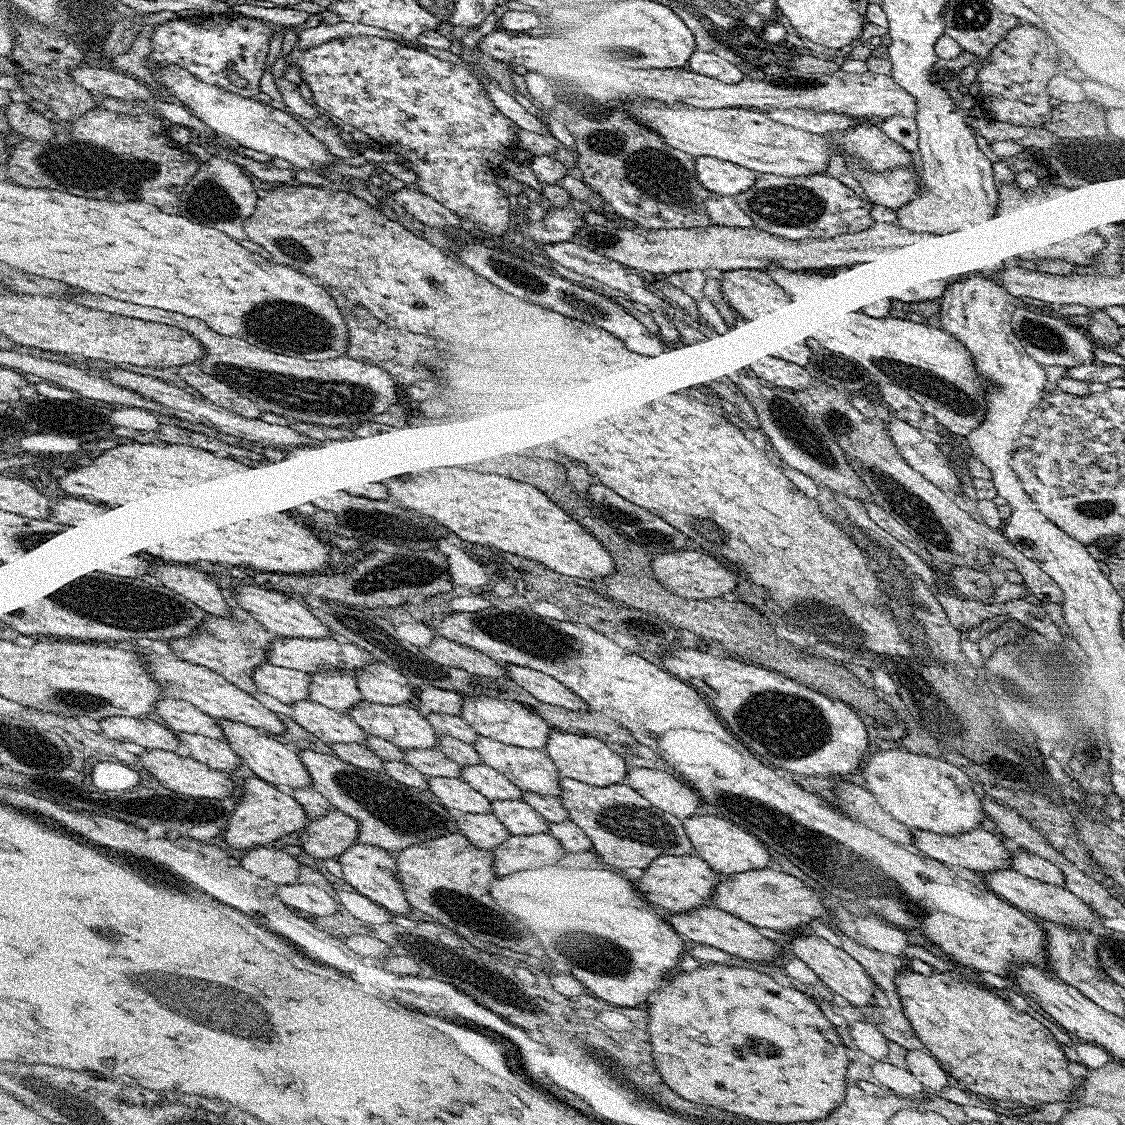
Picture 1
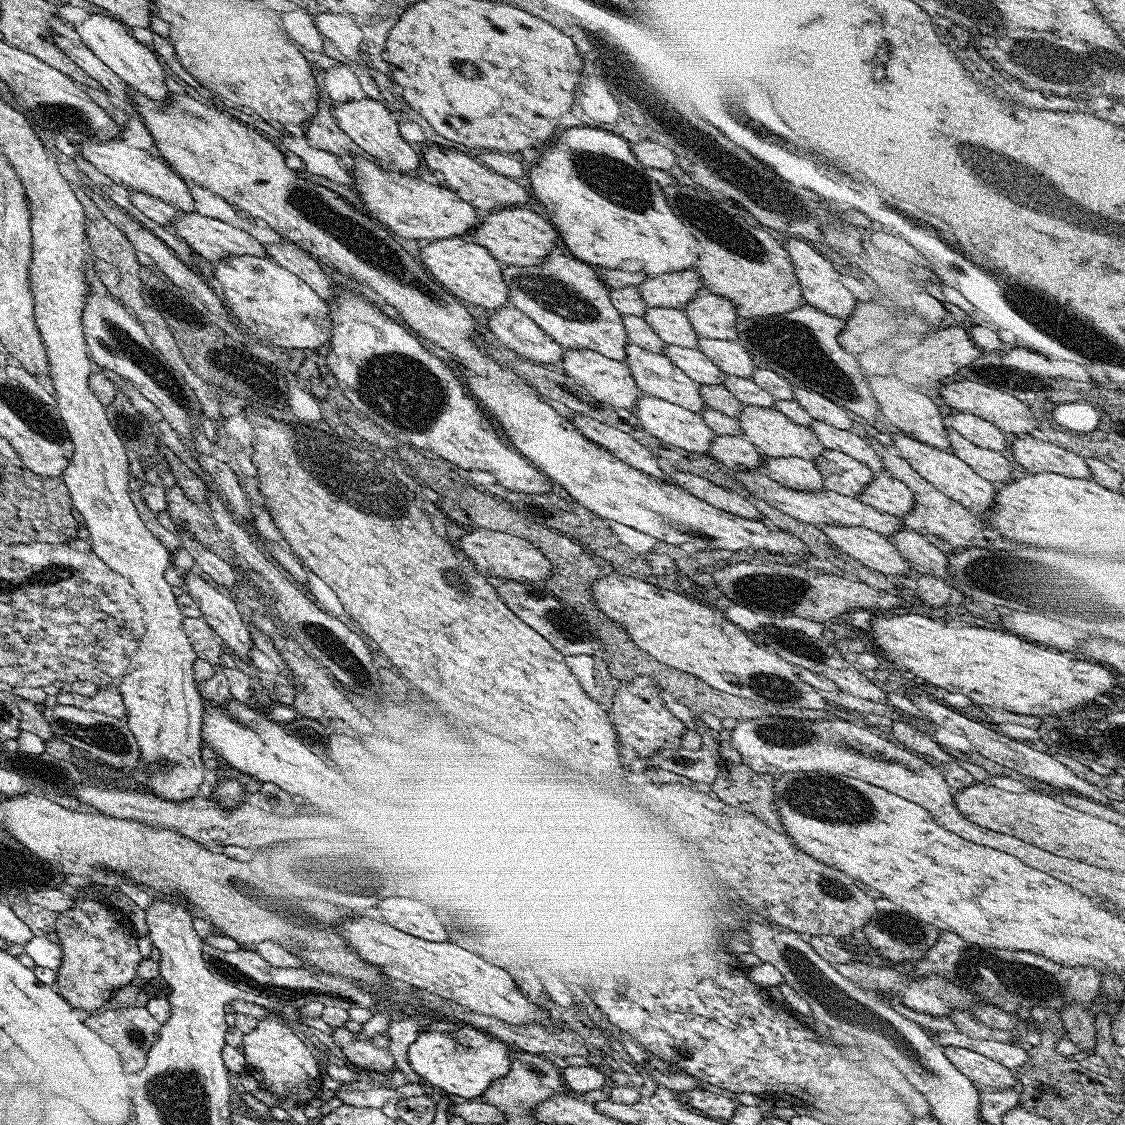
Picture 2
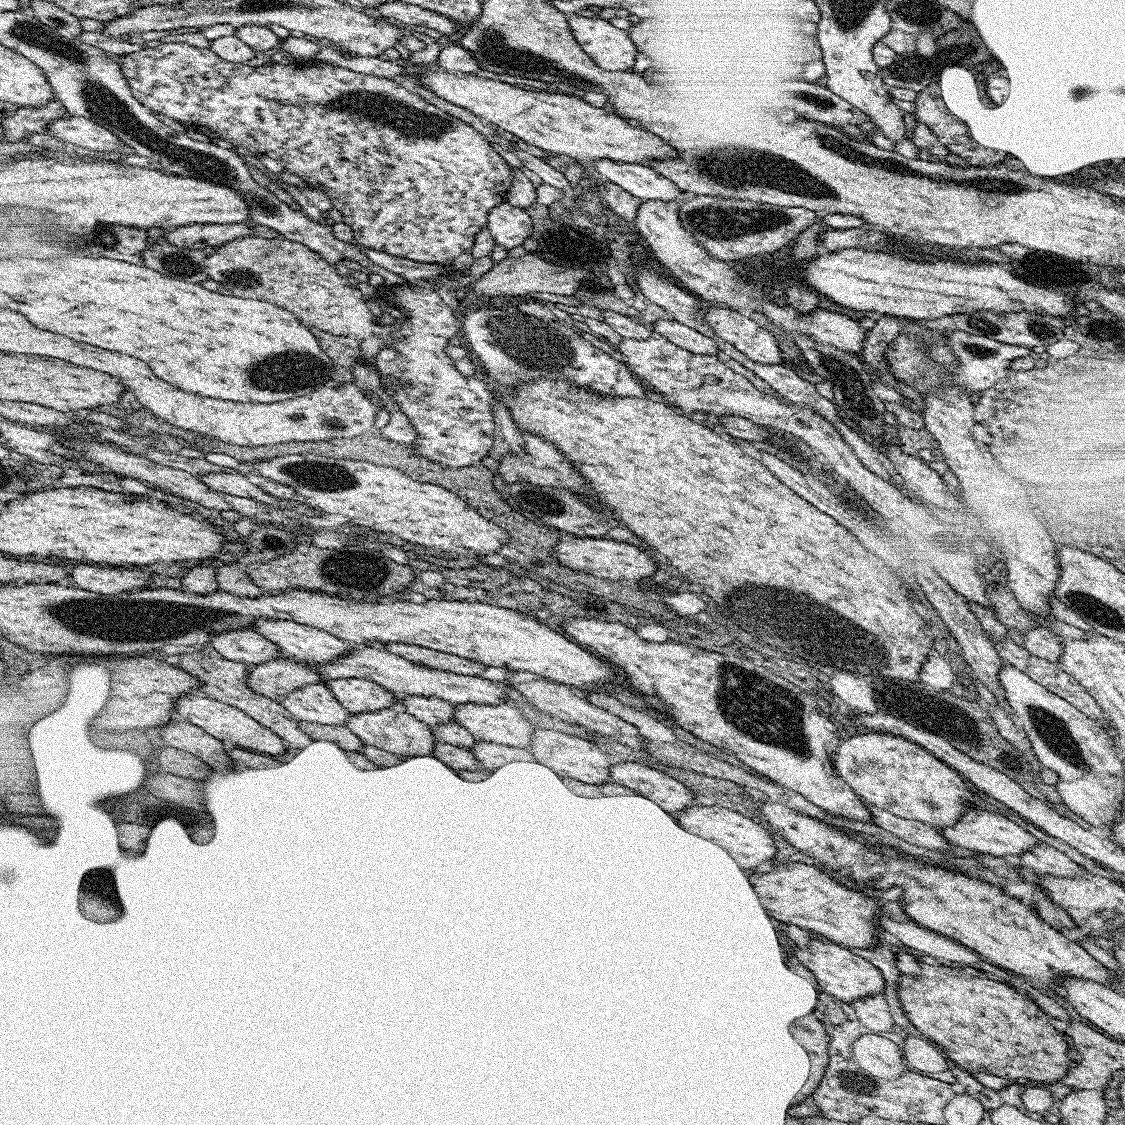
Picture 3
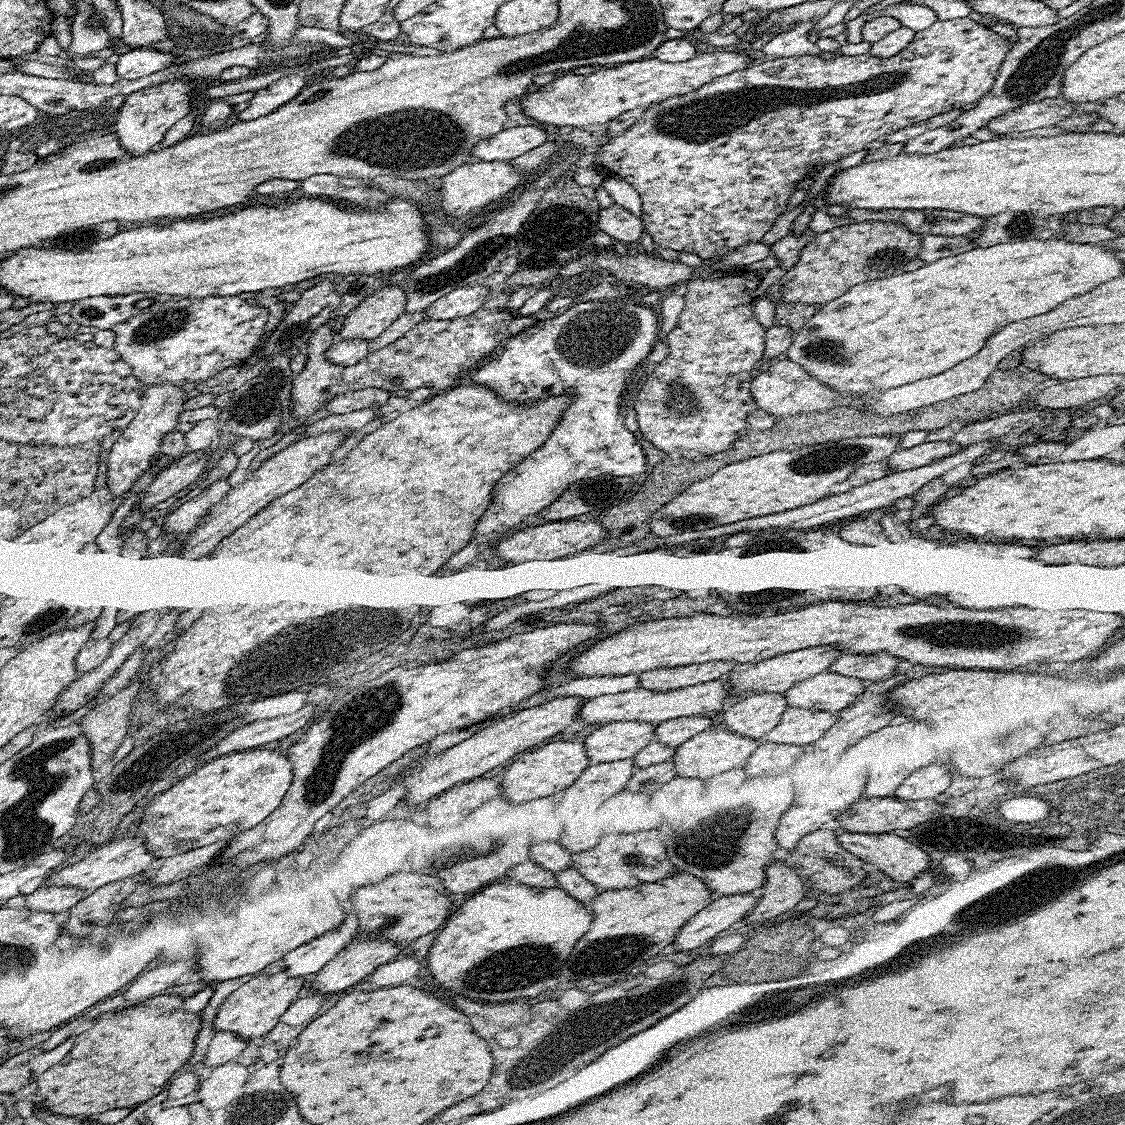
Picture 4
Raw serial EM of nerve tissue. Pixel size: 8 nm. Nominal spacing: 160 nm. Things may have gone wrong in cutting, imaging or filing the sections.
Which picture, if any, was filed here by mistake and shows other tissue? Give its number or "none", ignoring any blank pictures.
none

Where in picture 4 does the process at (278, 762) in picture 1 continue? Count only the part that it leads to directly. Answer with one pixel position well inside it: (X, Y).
(821, 802)

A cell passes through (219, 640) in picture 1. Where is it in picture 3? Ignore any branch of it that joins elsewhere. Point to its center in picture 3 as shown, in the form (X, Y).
(225, 680)

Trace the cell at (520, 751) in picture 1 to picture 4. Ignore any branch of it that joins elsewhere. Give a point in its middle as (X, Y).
(595, 782)

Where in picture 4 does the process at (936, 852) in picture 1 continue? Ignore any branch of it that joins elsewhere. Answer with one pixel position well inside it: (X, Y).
(115, 861)

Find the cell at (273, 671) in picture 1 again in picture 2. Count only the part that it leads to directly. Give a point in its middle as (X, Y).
(887, 494)

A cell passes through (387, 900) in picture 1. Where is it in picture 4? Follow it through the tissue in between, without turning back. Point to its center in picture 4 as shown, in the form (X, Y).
(721, 914)

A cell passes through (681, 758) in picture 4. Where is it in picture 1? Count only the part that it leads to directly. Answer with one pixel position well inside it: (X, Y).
(404, 726)

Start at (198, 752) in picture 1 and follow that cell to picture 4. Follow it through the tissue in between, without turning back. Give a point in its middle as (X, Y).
(924, 785)

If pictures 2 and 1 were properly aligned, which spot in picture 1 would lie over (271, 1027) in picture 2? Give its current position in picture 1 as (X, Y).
(839, 44)

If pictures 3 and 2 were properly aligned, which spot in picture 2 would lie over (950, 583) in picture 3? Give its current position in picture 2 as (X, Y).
(184, 479)

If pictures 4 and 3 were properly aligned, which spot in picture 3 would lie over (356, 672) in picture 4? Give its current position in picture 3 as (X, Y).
(775, 663)

